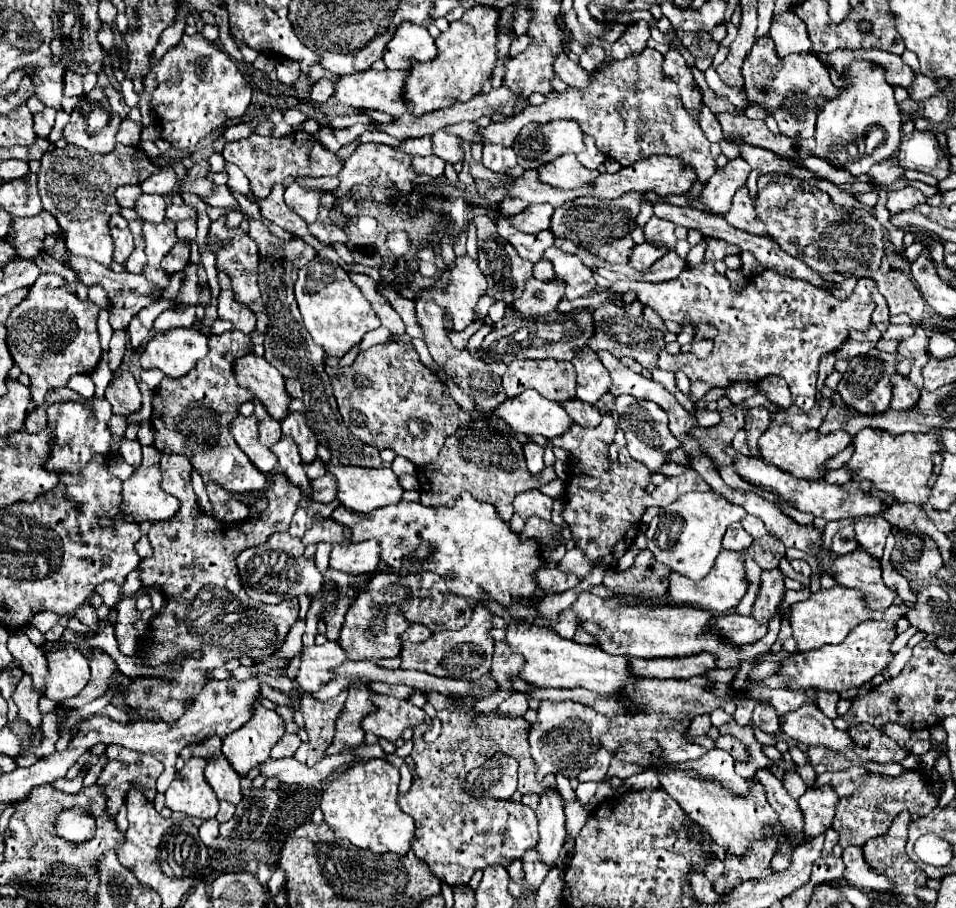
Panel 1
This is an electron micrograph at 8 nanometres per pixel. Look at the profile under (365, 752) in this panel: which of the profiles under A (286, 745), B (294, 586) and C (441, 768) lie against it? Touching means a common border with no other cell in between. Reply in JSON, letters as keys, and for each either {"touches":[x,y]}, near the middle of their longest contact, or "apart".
{"A":{"touches":[281,758]},"B":"apart","C":"apart"}

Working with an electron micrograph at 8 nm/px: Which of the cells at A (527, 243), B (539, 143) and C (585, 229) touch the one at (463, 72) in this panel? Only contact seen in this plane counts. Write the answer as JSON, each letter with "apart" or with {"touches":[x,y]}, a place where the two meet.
{"A":"apart","B":"apart","C":"apart"}

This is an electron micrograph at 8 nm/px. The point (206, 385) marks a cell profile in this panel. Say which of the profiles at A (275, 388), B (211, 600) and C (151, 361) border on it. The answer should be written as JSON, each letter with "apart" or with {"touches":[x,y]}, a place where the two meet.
{"A":{"touches":[236,380]},"B":{"touches":[183,455]},"C":{"touches":[192,367]}}

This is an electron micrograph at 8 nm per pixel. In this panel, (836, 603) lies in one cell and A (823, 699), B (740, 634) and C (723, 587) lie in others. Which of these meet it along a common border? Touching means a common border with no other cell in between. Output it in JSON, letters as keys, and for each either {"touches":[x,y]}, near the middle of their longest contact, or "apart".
{"A":"apart","B":"apart","C":"apart"}

